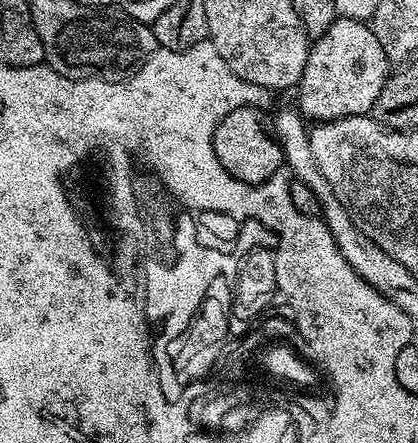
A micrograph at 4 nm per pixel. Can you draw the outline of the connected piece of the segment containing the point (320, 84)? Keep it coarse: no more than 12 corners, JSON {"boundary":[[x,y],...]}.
{"boundary":[[365,20],[310,46],[297,108],[314,123],[373,110],[392,72]]}

